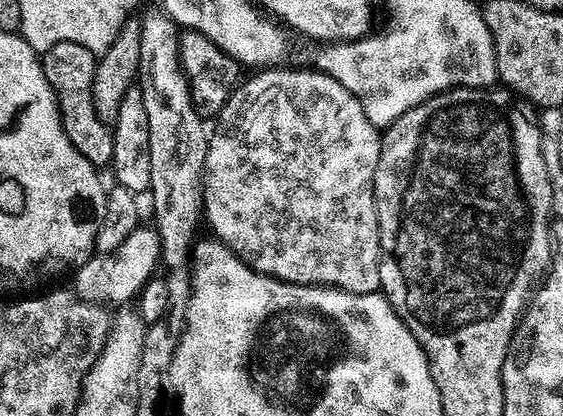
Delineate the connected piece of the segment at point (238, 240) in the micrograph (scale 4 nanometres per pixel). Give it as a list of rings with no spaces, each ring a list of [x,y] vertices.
[[[287,65],[277,69],[262,69],[250,80],[239,82],[230,99],[218,112],[206,140],[206,156],[202,162],[202,210],[205,222],[210,222],[213,234],[228,250],[239,255],[253,271],[283,279],[286,283],[308,283],[339,287],[352,293],[372,293],[380,288],[380,245],[378,244],[378,210],[374,200],[376,165],[380,161],[382,136],[379,128],[368,121],[360,101],[332,77],[317,69],[293,71]]]

